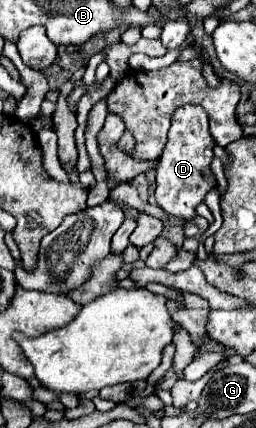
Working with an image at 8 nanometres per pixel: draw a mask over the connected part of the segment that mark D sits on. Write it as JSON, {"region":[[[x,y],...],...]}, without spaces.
{"region":[[[184,105],[172,115],[172,125],[168,131],[168,143],[156,165],[156,201],[172,217],[188,223],[194,219],[196,205],[206,199],[206,195],[216,187],[216,177],[210,169],[214,159],[216,141],[208,131],[208,115],[202,107]]]}

